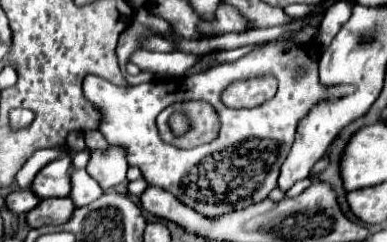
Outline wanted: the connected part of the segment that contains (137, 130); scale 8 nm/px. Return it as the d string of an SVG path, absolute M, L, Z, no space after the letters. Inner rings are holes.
M287 33L275 43L267 43L261 49L251 51L235 63L223 63L211 67L205 73L189 75L183 79L155 79L123 89L97 75L87 75L83 81L83 93L103 111L99 131L111 145L125 145L129 165L139 167L149 185L167 189L195 211L215 217L263 201L269 191L277 187L279 167L283 165L293 145L299 119L303 119L319 101L337 99L339 95L353 91L347 85L331 89L323 87L317 75L317 45L287 43L287 39L293 35L295 33ZM263 75L273 75L279 81L279 89L273 99L255 109L227 109L227 105L221 101L221 93L227 85L239 79ZM187 99L209 101L219 111L221 131L219 137L211 143L199 145L195 149L177 149L161 141L155 117L173 101Z

